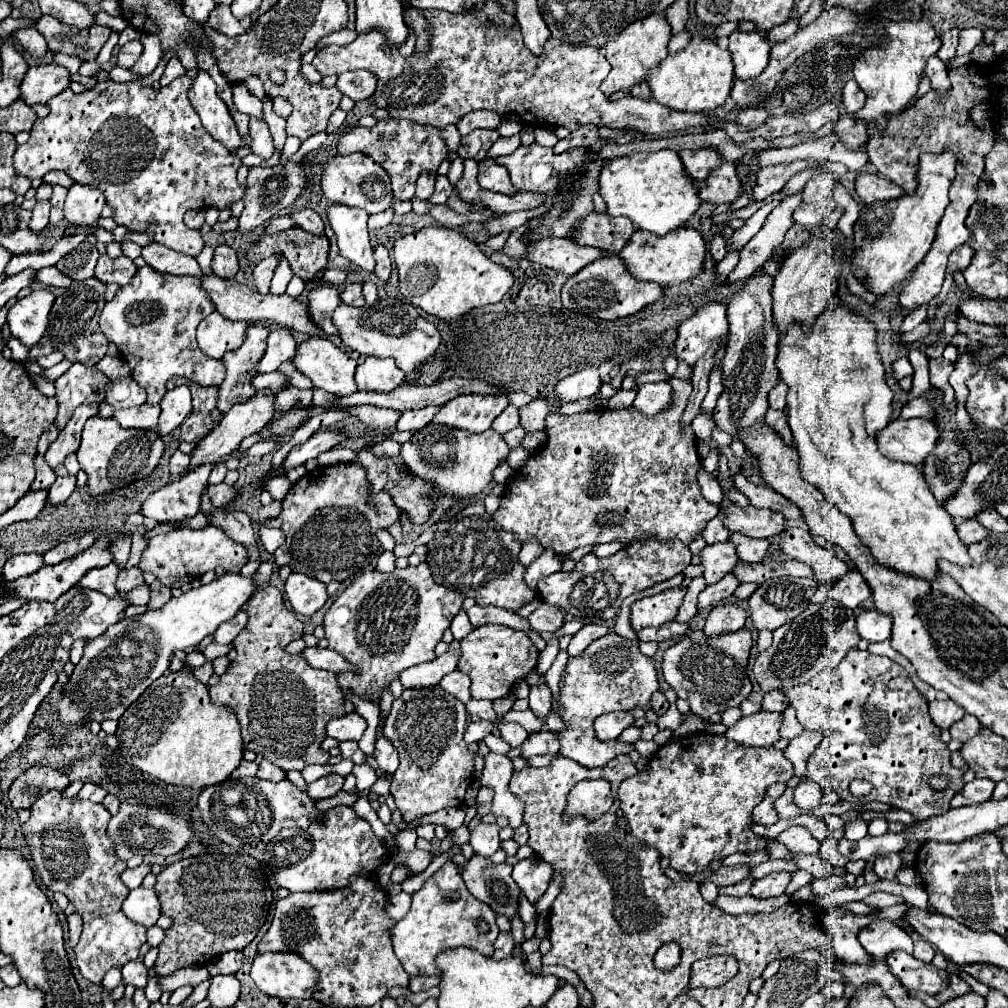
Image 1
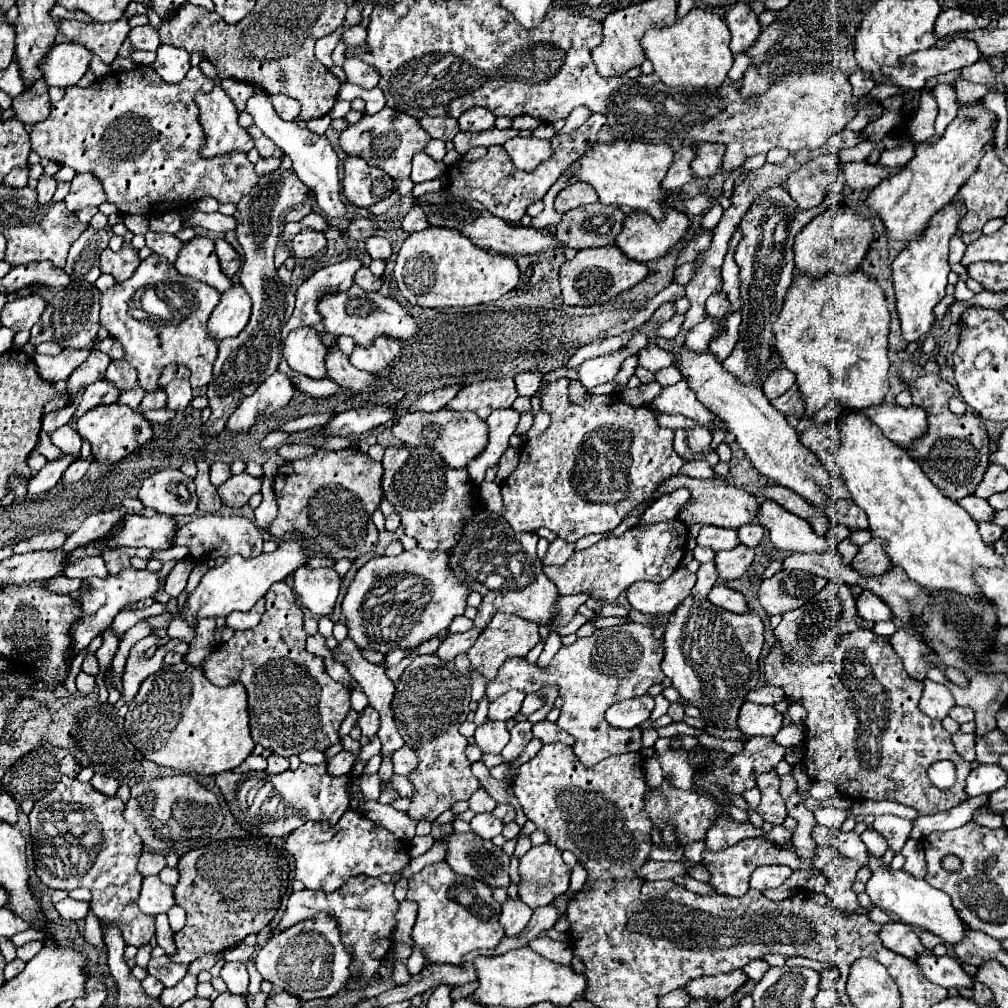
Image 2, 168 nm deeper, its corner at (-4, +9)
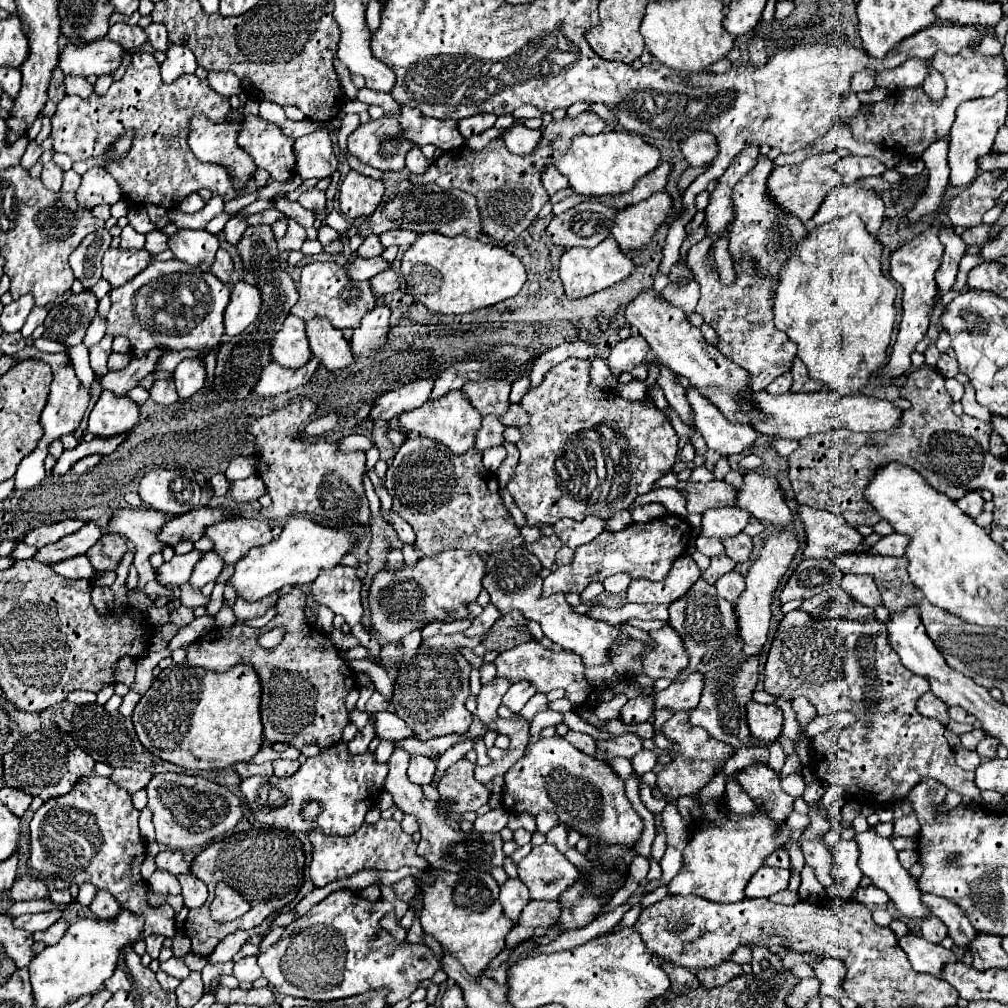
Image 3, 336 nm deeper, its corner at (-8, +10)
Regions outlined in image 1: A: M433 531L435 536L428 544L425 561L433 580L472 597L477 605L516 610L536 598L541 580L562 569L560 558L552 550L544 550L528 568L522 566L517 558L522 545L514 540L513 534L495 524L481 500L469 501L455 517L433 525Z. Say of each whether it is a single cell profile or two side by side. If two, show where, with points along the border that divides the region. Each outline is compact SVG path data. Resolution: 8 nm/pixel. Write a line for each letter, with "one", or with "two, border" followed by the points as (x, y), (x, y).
A: two, border (526, 568), (522, 579), (536, 593)

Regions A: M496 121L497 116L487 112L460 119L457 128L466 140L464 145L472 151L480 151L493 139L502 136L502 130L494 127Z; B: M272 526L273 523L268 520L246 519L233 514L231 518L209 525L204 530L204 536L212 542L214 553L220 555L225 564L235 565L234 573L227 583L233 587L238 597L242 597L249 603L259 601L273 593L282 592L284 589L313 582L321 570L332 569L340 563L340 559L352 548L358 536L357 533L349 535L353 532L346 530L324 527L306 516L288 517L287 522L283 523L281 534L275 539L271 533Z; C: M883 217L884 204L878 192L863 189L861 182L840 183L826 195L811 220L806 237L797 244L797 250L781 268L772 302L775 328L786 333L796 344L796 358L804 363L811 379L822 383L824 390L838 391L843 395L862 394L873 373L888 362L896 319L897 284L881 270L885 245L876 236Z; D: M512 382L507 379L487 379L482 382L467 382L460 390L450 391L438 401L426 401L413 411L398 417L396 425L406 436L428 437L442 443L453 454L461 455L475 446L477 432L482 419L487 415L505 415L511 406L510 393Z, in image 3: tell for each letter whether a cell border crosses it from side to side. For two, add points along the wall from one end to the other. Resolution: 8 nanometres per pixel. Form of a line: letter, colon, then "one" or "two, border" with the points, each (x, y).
A: two, border (493, 127), (491, 126), (465, 139)
B: two, border (272, 540), (253, 546), (233, 563)
C: two, border (811, 226), (821, 225), (838, 216), (853, 212), (866, 229), (875, 236)
D: two, border (459, 390), (471, 403), (483, 416)

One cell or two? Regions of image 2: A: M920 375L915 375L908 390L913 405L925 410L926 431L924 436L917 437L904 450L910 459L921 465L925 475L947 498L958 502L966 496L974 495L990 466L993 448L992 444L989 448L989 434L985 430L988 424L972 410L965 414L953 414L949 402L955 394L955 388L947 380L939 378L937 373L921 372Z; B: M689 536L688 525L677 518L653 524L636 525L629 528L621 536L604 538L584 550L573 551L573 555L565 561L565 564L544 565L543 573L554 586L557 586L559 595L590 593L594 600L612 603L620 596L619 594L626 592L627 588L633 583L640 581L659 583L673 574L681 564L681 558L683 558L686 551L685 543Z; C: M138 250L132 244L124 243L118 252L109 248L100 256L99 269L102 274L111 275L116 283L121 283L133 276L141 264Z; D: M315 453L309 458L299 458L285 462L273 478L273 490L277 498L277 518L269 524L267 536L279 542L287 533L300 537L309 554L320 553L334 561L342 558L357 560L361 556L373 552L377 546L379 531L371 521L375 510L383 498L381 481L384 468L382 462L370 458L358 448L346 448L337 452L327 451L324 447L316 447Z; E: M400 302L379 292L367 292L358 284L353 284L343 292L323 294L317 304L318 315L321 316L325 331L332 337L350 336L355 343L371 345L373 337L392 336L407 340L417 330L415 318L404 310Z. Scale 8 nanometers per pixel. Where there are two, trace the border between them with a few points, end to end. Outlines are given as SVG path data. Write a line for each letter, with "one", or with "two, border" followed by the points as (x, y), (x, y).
A: one
B: one
C: one
D: one
E: one

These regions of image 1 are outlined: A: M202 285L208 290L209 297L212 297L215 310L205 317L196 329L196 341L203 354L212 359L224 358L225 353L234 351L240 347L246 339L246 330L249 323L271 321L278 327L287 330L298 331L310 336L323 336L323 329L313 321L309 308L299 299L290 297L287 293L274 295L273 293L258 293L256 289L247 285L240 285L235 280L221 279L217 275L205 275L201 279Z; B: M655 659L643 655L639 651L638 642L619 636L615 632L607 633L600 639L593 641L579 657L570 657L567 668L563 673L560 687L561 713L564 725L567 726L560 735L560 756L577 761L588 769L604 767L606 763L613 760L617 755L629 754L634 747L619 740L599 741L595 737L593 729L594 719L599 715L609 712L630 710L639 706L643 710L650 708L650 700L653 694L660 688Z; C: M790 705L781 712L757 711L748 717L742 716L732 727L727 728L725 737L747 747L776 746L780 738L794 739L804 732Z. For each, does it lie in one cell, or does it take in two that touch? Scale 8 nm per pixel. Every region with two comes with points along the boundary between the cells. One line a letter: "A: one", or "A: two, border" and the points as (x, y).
A: two, border (216, 311), (218, 310), (229, 318), (245, 320), (248, 323)
B: one
C: two, border (783, 713), (782, 721), (778, 728), (780, 737)

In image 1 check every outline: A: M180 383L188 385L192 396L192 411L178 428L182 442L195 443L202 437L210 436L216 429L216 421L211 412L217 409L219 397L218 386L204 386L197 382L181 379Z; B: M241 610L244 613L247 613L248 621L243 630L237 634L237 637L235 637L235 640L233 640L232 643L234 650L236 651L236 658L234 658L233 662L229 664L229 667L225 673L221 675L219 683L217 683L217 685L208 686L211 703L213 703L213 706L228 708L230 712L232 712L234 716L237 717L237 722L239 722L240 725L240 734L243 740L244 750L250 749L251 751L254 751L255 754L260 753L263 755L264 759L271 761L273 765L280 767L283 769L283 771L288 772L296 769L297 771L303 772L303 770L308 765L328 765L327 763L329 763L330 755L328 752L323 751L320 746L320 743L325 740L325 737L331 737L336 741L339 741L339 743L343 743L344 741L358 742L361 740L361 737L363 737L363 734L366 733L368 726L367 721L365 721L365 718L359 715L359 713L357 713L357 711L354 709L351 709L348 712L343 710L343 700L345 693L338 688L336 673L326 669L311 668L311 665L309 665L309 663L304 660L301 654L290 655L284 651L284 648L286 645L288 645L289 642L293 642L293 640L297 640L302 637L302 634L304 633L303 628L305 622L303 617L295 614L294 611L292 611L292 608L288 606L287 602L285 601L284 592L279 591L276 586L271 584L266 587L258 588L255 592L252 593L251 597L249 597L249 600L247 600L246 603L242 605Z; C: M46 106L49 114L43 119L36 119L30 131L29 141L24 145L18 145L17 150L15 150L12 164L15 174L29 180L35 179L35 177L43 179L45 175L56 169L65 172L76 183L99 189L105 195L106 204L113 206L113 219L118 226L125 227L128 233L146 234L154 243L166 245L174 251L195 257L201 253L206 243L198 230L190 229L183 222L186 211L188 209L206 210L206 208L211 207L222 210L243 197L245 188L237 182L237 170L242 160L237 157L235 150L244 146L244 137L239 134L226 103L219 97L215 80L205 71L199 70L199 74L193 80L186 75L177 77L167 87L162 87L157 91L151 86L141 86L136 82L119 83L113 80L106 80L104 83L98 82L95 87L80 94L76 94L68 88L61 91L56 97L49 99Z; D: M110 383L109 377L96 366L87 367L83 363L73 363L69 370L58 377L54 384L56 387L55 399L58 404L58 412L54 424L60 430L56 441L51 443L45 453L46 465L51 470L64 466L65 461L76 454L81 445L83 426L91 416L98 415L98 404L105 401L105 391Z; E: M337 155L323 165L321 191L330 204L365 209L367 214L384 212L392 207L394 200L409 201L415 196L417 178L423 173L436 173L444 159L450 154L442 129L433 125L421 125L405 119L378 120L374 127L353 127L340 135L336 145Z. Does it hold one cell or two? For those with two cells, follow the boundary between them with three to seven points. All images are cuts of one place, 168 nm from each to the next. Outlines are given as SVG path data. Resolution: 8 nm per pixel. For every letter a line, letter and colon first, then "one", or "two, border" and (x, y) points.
A: one
B: two, border (345, 711), (343, 714), (332, 716), (325, 723), (324, 733), (326, 735)
C: two, border (192, 80), (187, 96), (192, 108), (200, 118), (200, 123), (214, 138), (234, 152)
D: two, border (97, 404), (81, 404), (72, 413), (68, 423), (60, 430)
E: two, border (338, 154), (363, 152), (379, 162), (390, 176), (394, 199)

